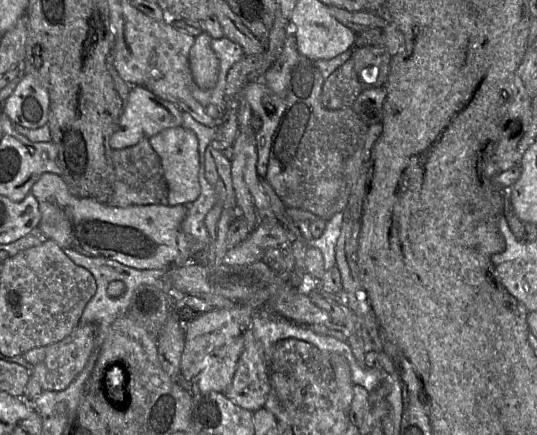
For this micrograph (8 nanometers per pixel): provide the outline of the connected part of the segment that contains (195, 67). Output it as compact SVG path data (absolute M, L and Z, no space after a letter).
M203 32L194 38L189 66L194 83L201 89L213 88L218 80L219 59L211 48L211 36Z

